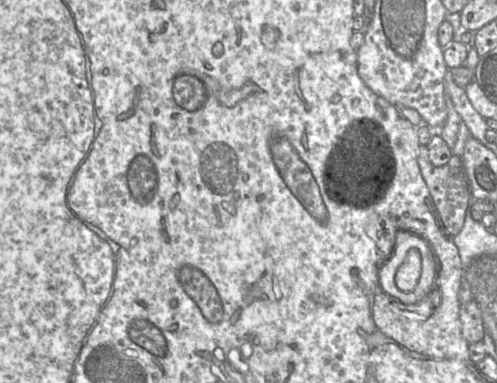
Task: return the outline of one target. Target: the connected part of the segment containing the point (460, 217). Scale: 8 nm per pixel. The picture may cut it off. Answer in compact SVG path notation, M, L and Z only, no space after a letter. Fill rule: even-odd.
M420 145L418 164L446 231L450 236L456 236L463 228L466 210L468 207L471 210L473 200L469 179L462 158L452 155L447 164L436 167L429 159L427 146Z

